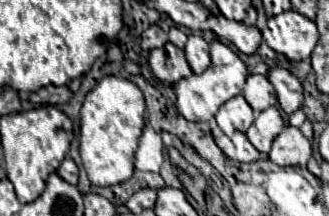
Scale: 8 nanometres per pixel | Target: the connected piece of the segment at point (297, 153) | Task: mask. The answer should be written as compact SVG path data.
M286 126L276 140L272 142L270 160L278 166L298 166L304 168L308 158L312 156L310 142L302 136L302 132L294 126Z

